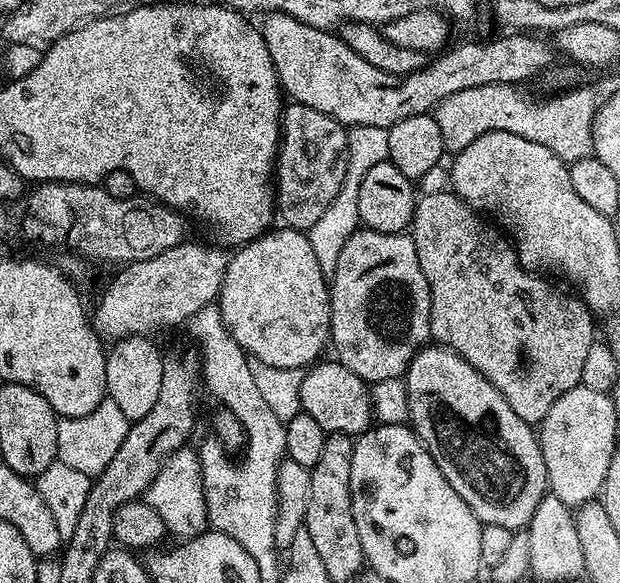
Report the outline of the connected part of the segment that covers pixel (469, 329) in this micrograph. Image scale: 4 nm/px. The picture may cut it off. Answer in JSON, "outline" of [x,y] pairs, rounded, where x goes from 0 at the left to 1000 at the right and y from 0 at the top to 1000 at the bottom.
{"outline":[[[727,326],[697,328],[692,334],[679,333],[671,343],[671,364],[665,369],[661,401],[674,427],[674,455],[681,455],[681,468],[687,468],[687,482],[694,489],[697,581],[708,593],[724,595],[732,605],[739,605],[739,612],[745,612],[758,626],[765,626],[765,633],[771,633],[771,640],[777,647],[784,647],[784,654],[790,654],[790,660],[797,660],[797,667],[803,667],[803,674],[810,674],[810,681],[816,681],[823,702],[829,702],[829,708],[835,708],[835,715],[842,715],[842,722],[848,722],[853,729],[869,729],[881,715],[881,708],[887,708],[887,695],[894,695],[894,688],[900,688],[900,681],[906,681],[906,674],[937,662],[939,626],[944,624],[945,605],[950,604],[956,583],[963,580],[965,568],[963,563],[961,568],[955,563],[958,542],[940,513],[927,504],[915,506],[913,501],[889,492],[884,487],[889,484],[882,477],[847,461],[839,451],[839,443],[832,439],[831,422],[798,388],[794,391],[785,386],[794,388],[763,362],[753,348],[747,348]]]}

